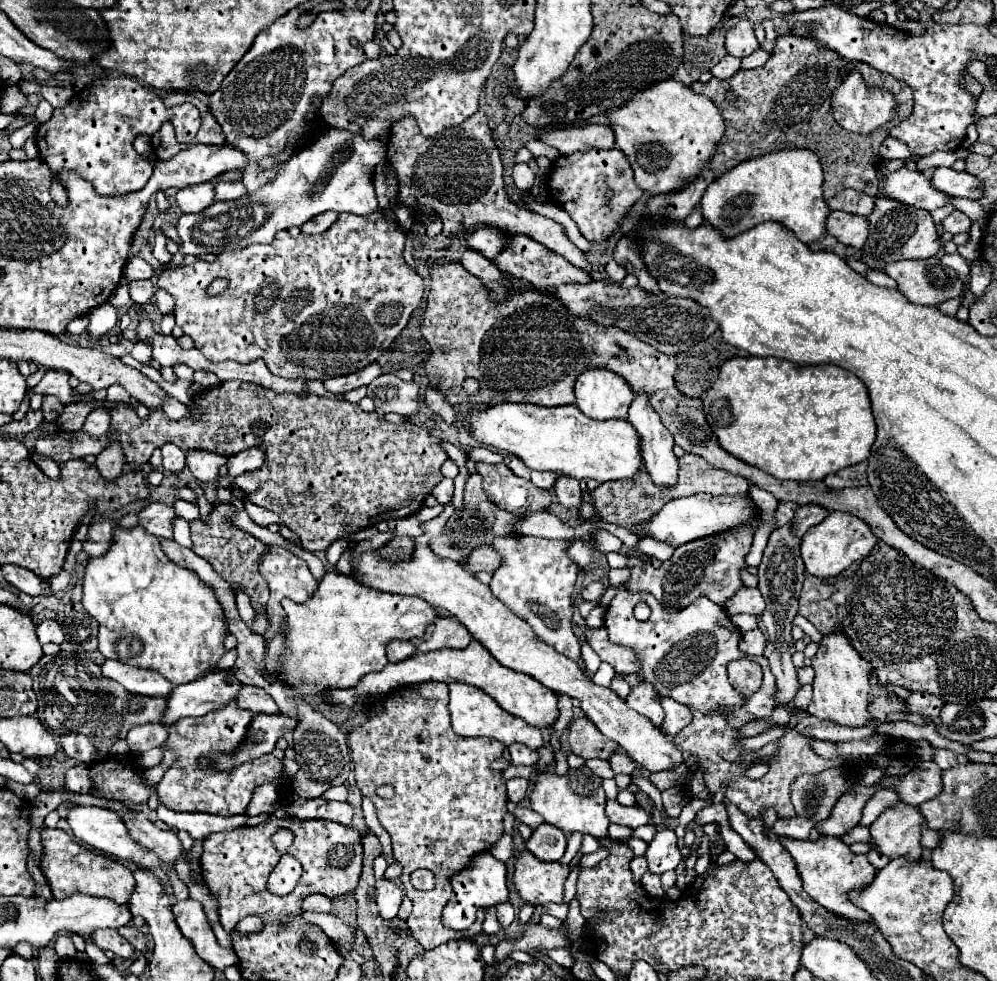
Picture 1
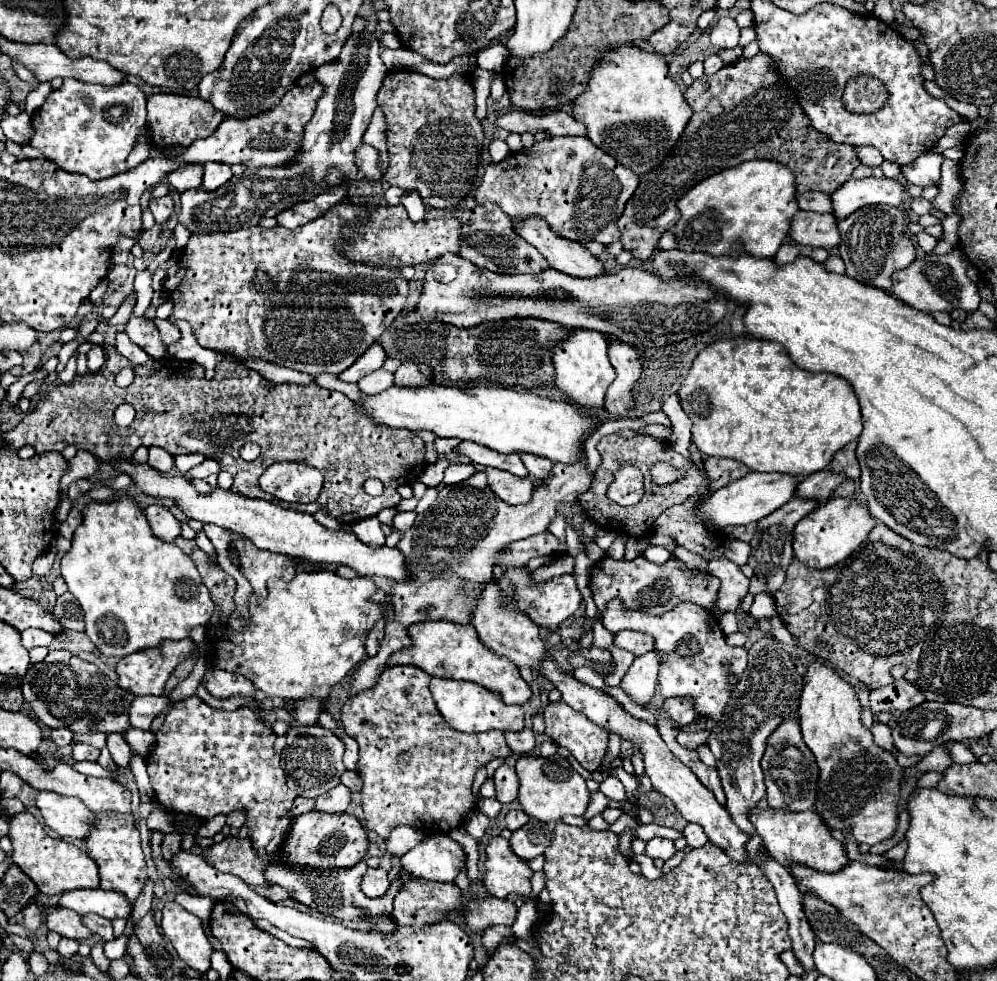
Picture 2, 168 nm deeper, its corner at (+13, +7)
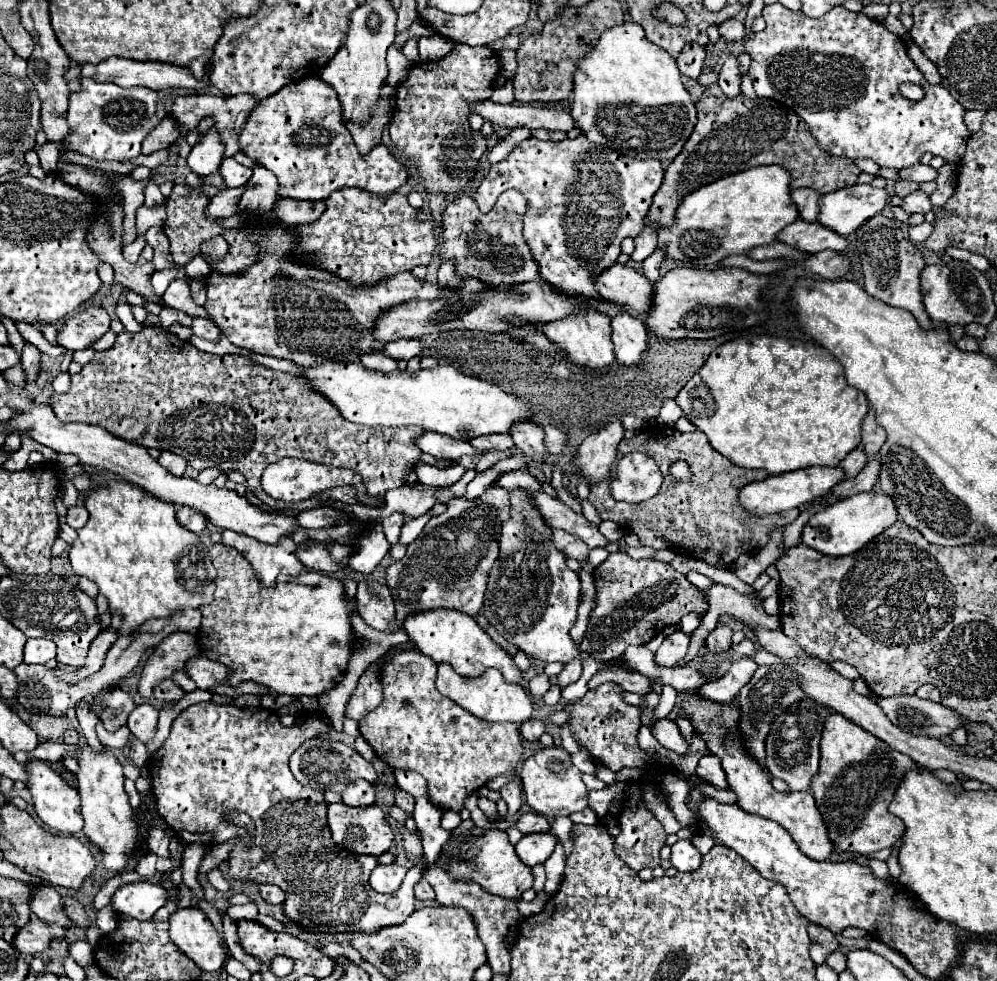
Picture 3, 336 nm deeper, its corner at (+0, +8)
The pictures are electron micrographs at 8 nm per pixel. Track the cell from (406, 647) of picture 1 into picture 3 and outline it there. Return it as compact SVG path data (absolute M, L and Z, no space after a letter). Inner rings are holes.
M365 579L357 585L357 613L377 631L395 631L395 605L383 583Z

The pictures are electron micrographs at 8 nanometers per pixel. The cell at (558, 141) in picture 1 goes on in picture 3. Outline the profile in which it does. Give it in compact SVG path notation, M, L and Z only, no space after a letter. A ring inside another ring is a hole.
M479 101L471 105L475 115L481 115L485 121L493 125L515 129L515 127L529 127L529 129L547 129L547 131L569 131L575 127L573 117L569 111L557 111L547 107L533 107L533 105L501 105L493 101Z

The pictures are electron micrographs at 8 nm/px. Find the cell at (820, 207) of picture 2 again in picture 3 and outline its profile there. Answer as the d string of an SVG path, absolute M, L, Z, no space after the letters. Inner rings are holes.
M813 189L791 191L791 201L795 201L799 219L803 219L803 221L815 221L815 217L819 215L819 199L821 199L821 195Z

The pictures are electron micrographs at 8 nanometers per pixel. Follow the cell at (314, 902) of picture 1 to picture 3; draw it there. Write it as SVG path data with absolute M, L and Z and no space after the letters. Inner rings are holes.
M259 885L259 895L267 901L267 903L271 903L271 905L279 905L279 903L283 903L283 899L285 899L285 893L277 887L277 885Z

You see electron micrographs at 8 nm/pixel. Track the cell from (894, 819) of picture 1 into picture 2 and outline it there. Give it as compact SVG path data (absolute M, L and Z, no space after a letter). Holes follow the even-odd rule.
M818 660L806 666L798 716L800 716L802 738L806 746L812 750L812 754L816 756L816 762L820 766L820 780L818 780L820 790L818 790L818 800L814 808L826 820L828 828L840 828L840 830L852 828L852 834L858 842L874 846L878 842L894 838L896 834L902 766L898 766L896 758L890 752L886 752L884 748L872 742L870 730L862 728L860 712L862 712L862 704L856 696L856 688L852 688L852 684L844 680L836 668L826 666Z

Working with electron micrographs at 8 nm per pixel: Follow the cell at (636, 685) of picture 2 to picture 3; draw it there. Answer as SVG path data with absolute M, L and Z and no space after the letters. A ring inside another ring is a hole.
M675 631L673 635L665 637L663 645L661 645L659 651L655 653L655 661L657 661L661 667L673 667L679 659L685 657L687 647L689 647L689 641L691 641L691 635L681 633L681 631Z

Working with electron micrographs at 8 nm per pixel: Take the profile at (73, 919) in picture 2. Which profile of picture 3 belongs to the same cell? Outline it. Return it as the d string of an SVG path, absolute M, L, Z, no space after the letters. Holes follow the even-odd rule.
M39 885L35 887L35 893L31 895L31 911L47 923L59 923L63 927L69 927L71 921L63 911L61 905L61 897L53 887L47 885Z

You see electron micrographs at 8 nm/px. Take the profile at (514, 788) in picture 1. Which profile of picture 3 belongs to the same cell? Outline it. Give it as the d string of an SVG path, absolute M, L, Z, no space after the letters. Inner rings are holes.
M511 781L499 789L499 795L507 803L507 817L515 815L521 807L521 785L517 781Z

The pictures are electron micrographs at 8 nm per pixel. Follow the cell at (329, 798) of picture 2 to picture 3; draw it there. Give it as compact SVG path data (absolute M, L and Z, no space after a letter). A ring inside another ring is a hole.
M363 779L349 783L341 795L343 803L349 807L367 807L375 803L375 787Z

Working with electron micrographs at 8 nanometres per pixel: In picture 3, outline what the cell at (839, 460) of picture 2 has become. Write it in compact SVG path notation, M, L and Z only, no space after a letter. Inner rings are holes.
M869 409L869 413L865 415L863 419L863 425L861 425L861 431L863 431L863 447L865 447L865 453L867 457L873 457L881 445L885 443L885 429L877 423L877 417L875 417L875 411Z

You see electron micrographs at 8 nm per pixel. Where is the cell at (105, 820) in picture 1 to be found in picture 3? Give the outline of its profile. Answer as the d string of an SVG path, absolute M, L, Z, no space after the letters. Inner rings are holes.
M33 759L25 765L27 769L27 789L31 793L33 799L33 809L37 813L37 817L51 829L57 829L57 833L77 833L83 829L83 817L81 817L81 809L79 809L79 793L69 787L47 763Z

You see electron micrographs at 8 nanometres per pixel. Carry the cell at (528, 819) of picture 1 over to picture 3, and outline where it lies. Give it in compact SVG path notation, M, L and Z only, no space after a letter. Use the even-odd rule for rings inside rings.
M537 813L521 815L519 821L517 821L517 829L523 835L529 835L529 833L551 833L549 821L543 815L537 815Z

